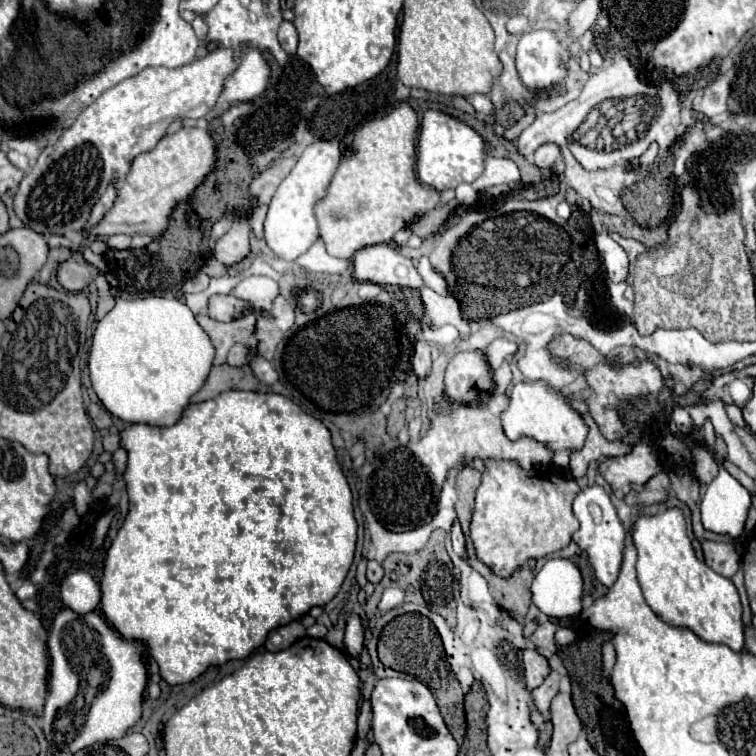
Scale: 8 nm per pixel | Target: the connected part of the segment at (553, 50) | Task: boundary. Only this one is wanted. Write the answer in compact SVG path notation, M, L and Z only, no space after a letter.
M536 30L520 38L516 68L530 90L540 90L558 84L566 76L566 70L562 68L566 58L568 52L552 32Z

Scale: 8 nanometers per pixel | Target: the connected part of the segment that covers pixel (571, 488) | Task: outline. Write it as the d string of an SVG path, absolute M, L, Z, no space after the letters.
M484 460L486 470L482 474L482 484L476 490L476 506L472 514L472 542L478 558L498 576L510 576L514 570L522 568L530 558L544 558L564 546L568 546L572 534L578 530L578 520L572 514L572 500L580 492L580 486L572 478L562 478L552 472L524 470L516 460Z

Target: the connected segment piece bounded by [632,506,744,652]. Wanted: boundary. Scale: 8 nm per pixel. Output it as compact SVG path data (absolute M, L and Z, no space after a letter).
M682 508L660 514L638 514L632 520L632 540L638 550L638 582L648 606L668 624L686 626L706 642L720 642L732 650L744 650L744 624L738 590L730 578L716 574L694 554L686 532Z

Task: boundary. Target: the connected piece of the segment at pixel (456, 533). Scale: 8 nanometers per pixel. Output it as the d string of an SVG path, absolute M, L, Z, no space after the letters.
M454 524L452 528L452 546L457 555L460 557L466 556L466 541L462 530L460 530L460 524Z

